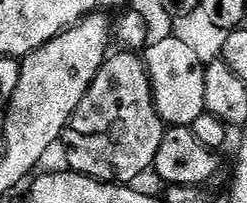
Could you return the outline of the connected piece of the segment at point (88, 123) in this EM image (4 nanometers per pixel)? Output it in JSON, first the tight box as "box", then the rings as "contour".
{"box":[61,49,167,185],"contour":[[[130,49],[119,52],[119,55],[111,54],[96,73],[88,93],[84,93],[80,105],[76,105],[76,113],[72,113],[70,126],[62,135],[61,142],[66,143],[65,166],[69,170],[98,179],[101,183],[130,185],[138,181],[134,179],[153,168],[154,158],[160,150],[160,141],[167,128],[154,104],[154,94],[143,56]]]}

